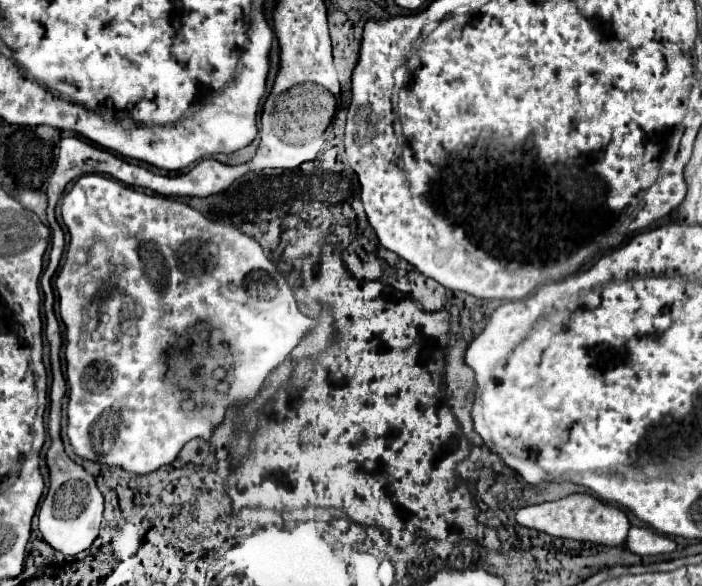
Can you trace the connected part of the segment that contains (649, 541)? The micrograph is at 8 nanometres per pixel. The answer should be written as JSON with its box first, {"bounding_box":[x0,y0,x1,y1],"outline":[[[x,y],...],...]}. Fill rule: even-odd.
{"bounding_box":[625,526,677,554],"outline":[[[633,526],[625,544],[635,554],[663,554],[677,548],[677,542],[671,536],[657,534],[655,530],[645,526]]]}

